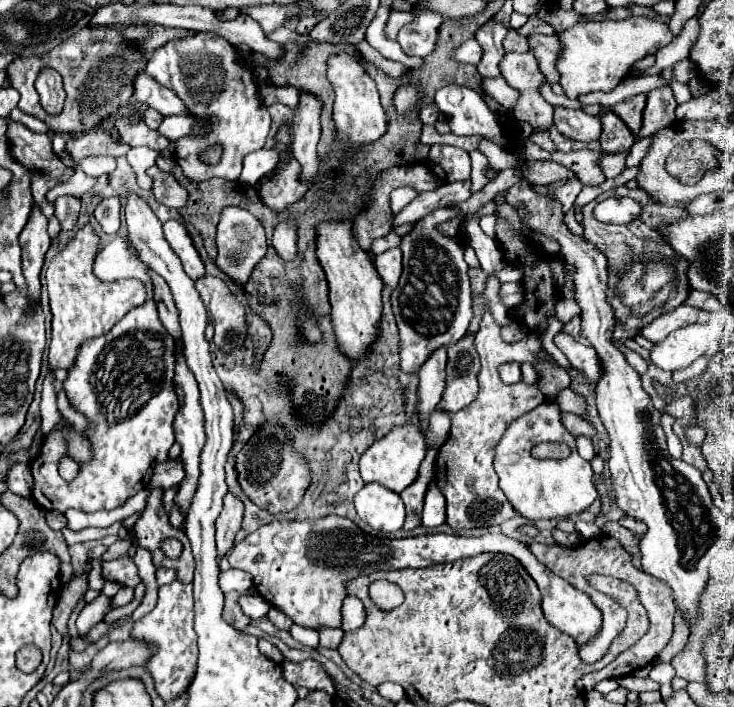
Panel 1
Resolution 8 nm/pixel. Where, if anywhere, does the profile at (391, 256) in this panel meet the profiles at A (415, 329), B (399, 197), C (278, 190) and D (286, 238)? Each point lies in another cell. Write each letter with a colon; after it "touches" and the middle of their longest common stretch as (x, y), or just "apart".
A: touches (402, 267)
B: apart
C: apart
D: apart

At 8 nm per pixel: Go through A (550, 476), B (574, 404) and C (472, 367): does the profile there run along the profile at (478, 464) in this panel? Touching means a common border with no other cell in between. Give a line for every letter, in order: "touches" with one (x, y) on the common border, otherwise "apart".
A: touches (494, 454)
B: touches (559, 389)
C: touches (477, 377)

